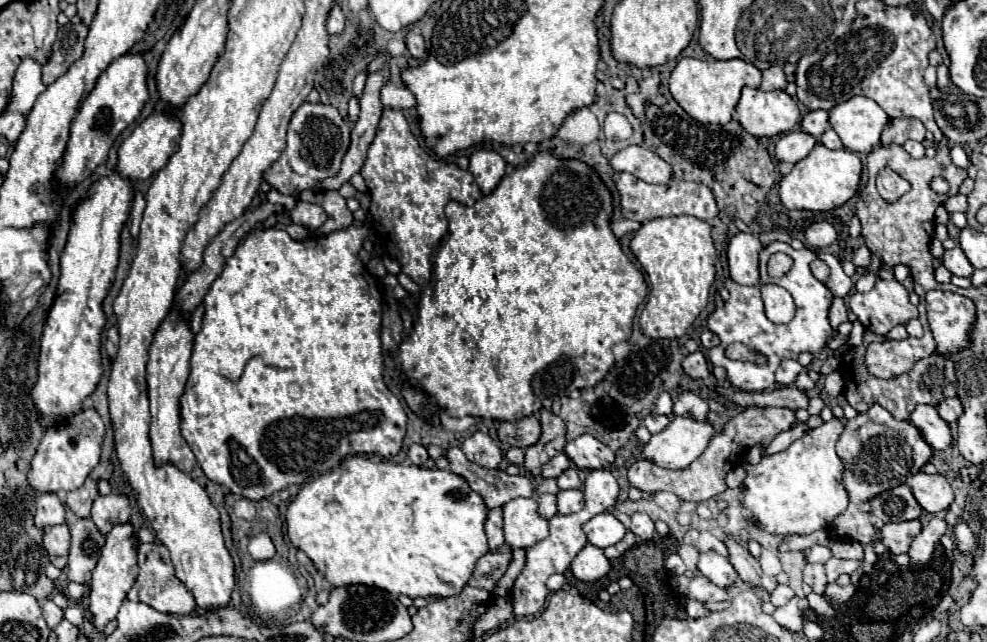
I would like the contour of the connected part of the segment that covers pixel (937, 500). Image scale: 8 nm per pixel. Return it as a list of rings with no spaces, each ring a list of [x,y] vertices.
[[[919,471],[907,478],[907,485],[922,509],[929,513],[945,511],[953,503],[953,491],[943,475],[927,475]]]

